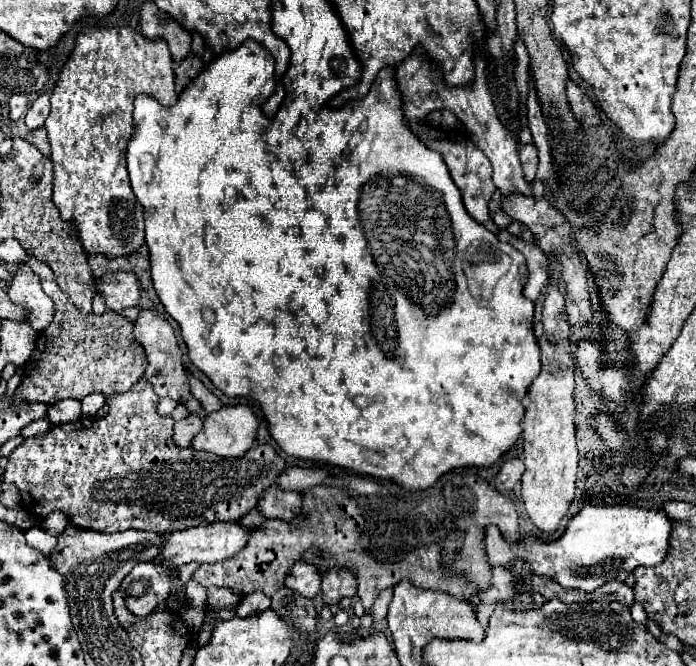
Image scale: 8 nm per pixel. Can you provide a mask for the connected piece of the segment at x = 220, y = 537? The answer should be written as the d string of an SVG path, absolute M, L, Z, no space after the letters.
M214 523L214 525L206 525L206 527L192 527L192 529L184 529L184 531L166 533L162 539L162 551L158 553L156 561L162 565L172 565L172 567L180 567L190 561L216 563L216 561L236 555L246 545L248 537L250 537L250 529L246 529L238 523Z

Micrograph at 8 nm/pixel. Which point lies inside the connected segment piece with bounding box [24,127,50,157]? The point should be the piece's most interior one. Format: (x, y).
(38, 138)

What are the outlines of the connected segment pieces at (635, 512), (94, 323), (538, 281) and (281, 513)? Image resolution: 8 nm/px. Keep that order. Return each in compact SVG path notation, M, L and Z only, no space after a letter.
M584 505L578 515L574 515L568 523L566 533L552 541L544 543L540 539L522 539L518 545L510 545L498 531L498 527L488 527L486 529L486 551L488 559L492 565L500 567L510 567L516 559L522 559L526 567L530 567L536 575L546 575L550 579L556 579L562 587L566 589L582 589L582 591L596 591L604 583L616 579L620 571L632 573L638 565L658 565L666 559L668 549L670 549L670 533L672 533L672 519L666 515L662 509L640 509L634 505L616 505L616 507L594 507L594 505Z
M30 257L26 265L40 277L44 293L54 301L56 315L36 339L34 353L26 363L16 397L26 399L28 403L40 401L52 405L66 397L82 401L96 391L102 395L128 391L148 367L146 353L132 335L134 325L114 311L106 311L104 315L78 311L78 307L74 307L74 303L70 303L70 299L60 291L54 273L46 263Z
M512 237L510 245L516 247L528 261L528 281L524 285L524 295L536 301L540 297L542 287L548 283L548 257L540 251L536 243L526 243L518 237Z
M272 485L264 491L264 495L258 501L258 511L266 519L294 519L294 515L300 511L302 497L298 491L282 491L278 485Z

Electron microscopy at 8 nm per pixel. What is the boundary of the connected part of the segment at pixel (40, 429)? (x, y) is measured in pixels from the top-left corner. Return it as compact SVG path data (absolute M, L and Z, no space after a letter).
M40 419L40 421L34 421L34 423L28 423L26 429L20 431L22 437L36 437L36 435L44 435L52 425L46 423L46 419Z

